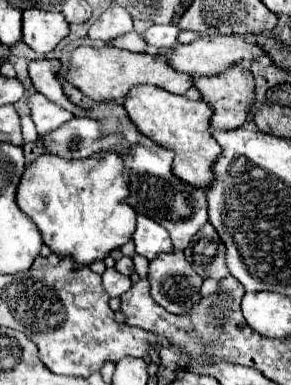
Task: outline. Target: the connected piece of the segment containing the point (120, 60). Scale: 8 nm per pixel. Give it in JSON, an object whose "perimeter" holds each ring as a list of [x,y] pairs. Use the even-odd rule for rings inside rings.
{"perimeter":[[[114,46],[74,48],[70,52],[70,66],[68,66],[66,80],[72,86],[76,86],[80,92],[84,92],[88,98],[92,98],[94,102],[108,102],[108,100],[122,98],[136,84],[152,84],[152,86],[158,86],[172,94],[184,94],[192,86],[190,76],[172,70],[166,64],[164,56],[152,58],[150,54],[134,54],[128,50],[114,48]]]}

